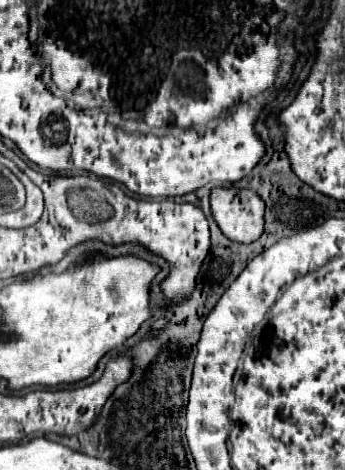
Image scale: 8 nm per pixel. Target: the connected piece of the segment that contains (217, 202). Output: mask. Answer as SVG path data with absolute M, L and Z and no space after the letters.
M214 187L210 191L212 217L222 233L240 243L252 243L264 229L264 201L252 189Z

